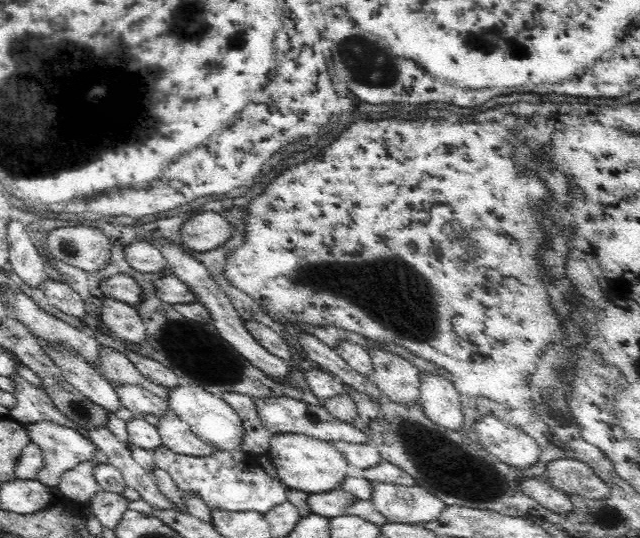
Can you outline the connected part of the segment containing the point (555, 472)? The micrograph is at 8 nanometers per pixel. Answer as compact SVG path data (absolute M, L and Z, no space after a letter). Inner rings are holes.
M575 459L550 461L545 469L545 478L566 494L587 497L591 500L608 498L610 485L603 481L585 462Z

